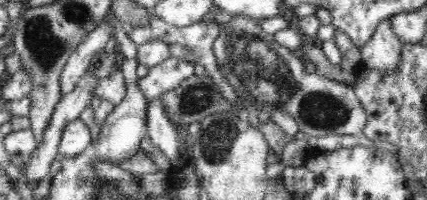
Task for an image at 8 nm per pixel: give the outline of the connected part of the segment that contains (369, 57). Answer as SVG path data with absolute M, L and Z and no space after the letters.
M392 17L383 19L372 38L360 49L362 64L378 72L400 70L404 43L392 30Z

